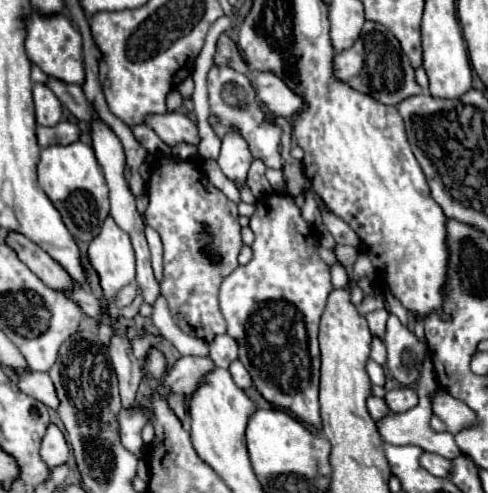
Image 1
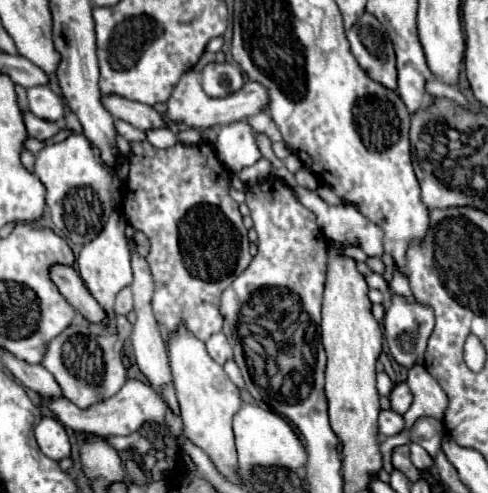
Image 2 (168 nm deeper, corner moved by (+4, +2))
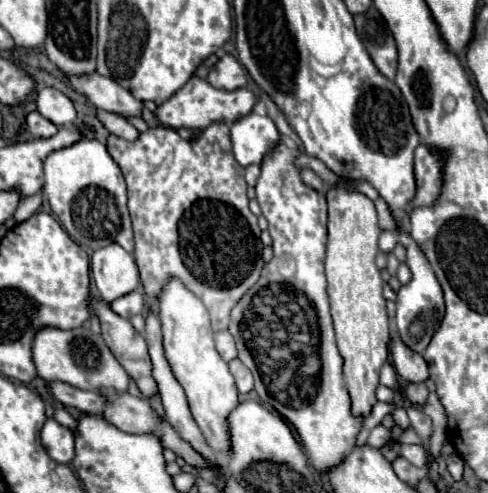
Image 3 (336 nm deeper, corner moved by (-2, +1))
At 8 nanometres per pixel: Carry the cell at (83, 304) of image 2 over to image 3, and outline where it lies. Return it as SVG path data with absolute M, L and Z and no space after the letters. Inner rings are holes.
M90 297L90 309L98 315L100 319L100 325L102 325L102 337L106 341L106 345L110 347L110 351L114 353L114 357L120 361L120 365L126 369L126 373L136 381L138 389L142 391L144 397L150 397L156 393L156 381L152 381L152 375L150 375L150 361L148 361L148 345L142 337L142 333L138 333L128 319L122 319L120 315L116 315L110 305L102 299L96 299L96 297Z

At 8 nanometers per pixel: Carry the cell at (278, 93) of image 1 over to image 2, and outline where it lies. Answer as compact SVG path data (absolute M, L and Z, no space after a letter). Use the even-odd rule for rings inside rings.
M188 70L180 82L176 84L170 100L166 102L168 110L166 110L166 118L168 122L182 122L188 128L210 128L210 126L224 126L224 124L232 124L238 120L246 120L252 114L258 114L264 106L268 104L268 92L262 84L248 80L238 92L224 96L224 98L210 98L206 96L206 92L202 90L198 76L194 70Z

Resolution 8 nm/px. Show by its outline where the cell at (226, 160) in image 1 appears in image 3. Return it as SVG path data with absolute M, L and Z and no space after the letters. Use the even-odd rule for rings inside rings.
M250 113L230 125L230 139L236 161L248 167L252 163L260 165L262 159L276 149L280 133L268 115Z

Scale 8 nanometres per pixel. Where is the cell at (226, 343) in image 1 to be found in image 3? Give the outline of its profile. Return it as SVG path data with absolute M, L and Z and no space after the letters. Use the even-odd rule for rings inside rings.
M218 331L218 333L214 335L214 343L216 343L216 351L220 353L220 357L222 357L224 361L232 361L232 359L238 357L234 337L232 337L228 331Z

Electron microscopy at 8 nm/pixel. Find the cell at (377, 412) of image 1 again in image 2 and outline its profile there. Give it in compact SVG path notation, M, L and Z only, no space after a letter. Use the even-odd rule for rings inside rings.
M382 410L378 418L378 430L384 436L394 436L404 430L404 418L394 410Z

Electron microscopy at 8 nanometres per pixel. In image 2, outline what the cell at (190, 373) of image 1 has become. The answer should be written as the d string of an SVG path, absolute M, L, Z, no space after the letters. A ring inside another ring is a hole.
M128 380L116 396L102 400L100 404L92 404L90 408L84 408L84 410L66 398L58 398L58 400L46 398L46 400L50 402L50 408L56 412L58 420L64 426L68 426L76 432L88 432L88 434L96 434L102 438L104 436L128 436L128 434L136 432L140 426L144 426L146 422L162 424L164 414L166 414L166 404L162 402L160 394L150 384L144 384L138 380Z

